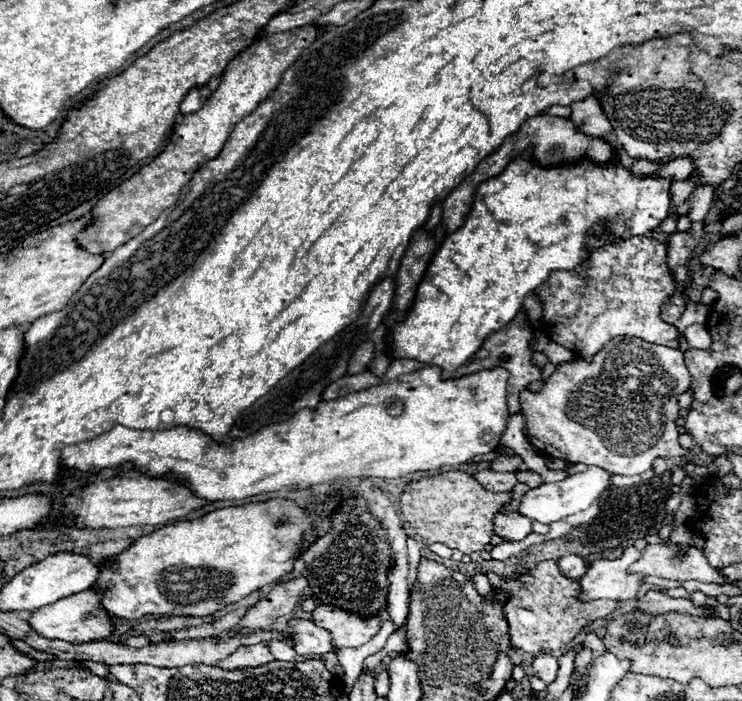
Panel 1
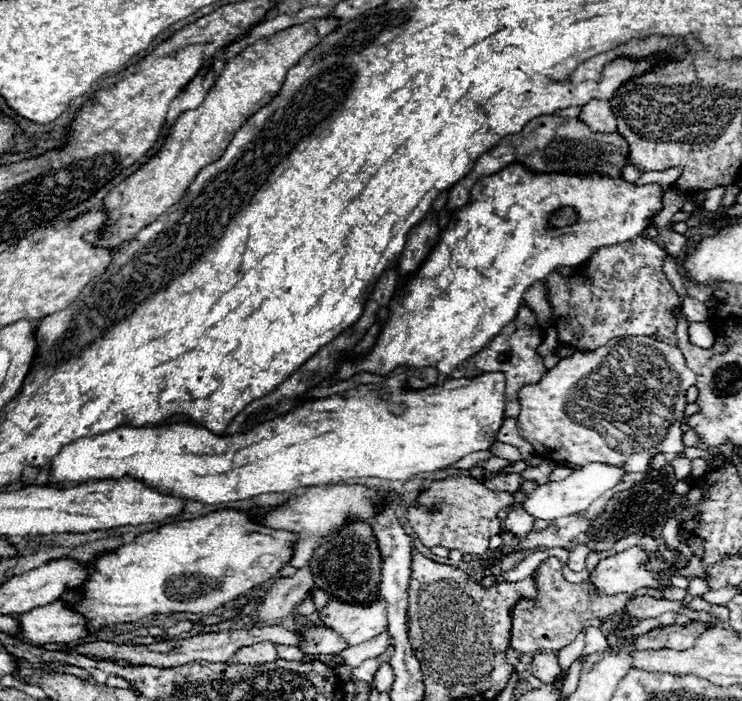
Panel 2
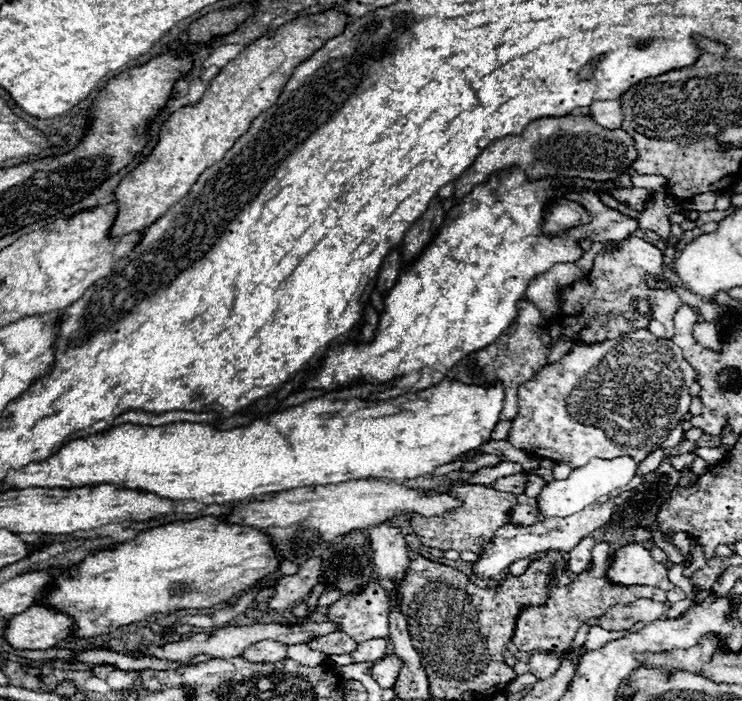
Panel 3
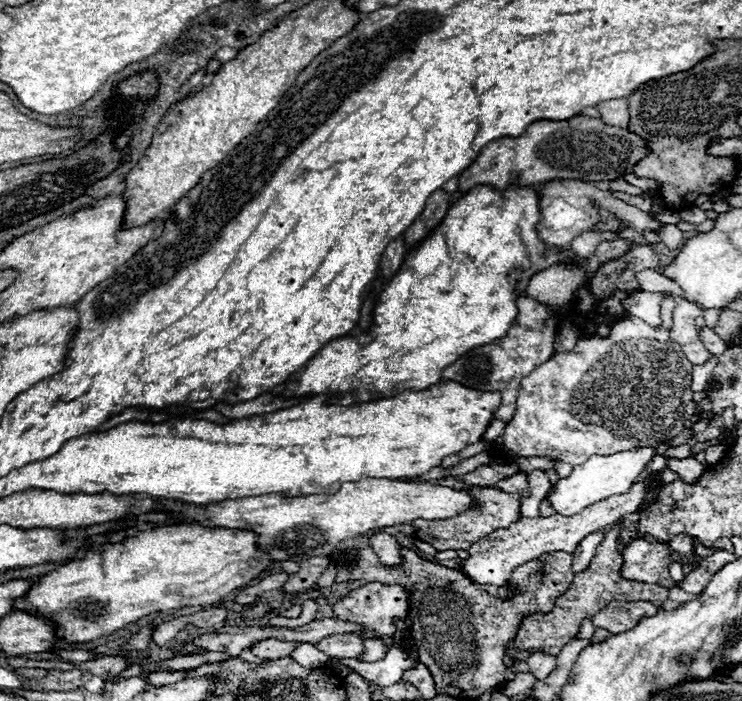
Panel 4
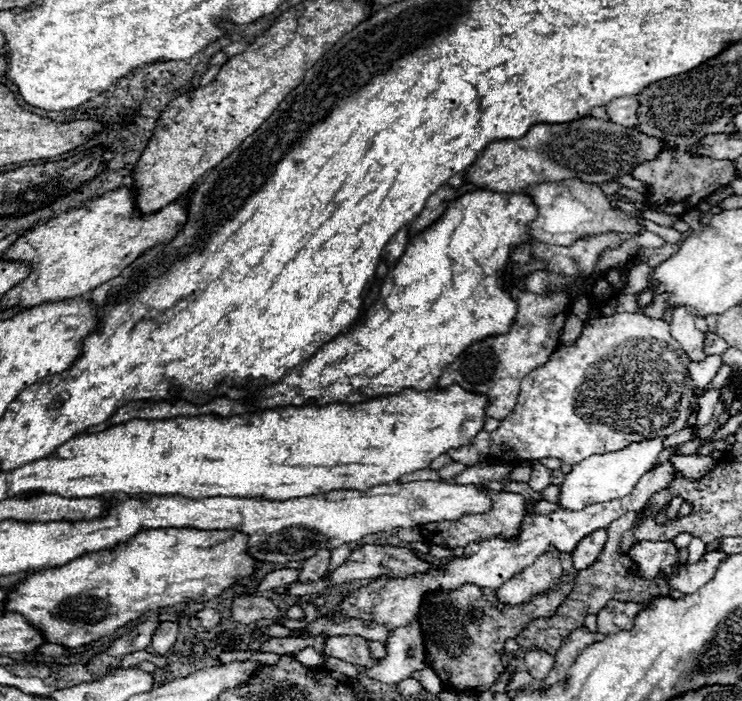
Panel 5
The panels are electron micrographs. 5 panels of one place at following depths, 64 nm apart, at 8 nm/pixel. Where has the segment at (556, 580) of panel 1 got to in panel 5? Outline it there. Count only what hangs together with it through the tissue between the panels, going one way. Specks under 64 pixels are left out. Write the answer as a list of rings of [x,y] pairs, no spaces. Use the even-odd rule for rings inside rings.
[[[628,512],[620,518],[616,518],[616,522],[612,522],[612,526],[606,528],[608,538],[604,544],[604,550],[600,554],[600,558],[586,570],[582,570],[576,578],[576,588],[572,590],[572,594],[562,602],[562,606],[556,610],[556,614],[552,618],[536,618],[532,620],[516,638],[516,642],[524,648],[540,648],[546,650],[548,654],[556,654],[564,642],[564,638],[568,638],[568,634],[572,630],[576,630],[578,626],[582,626],[584,618],[588,614],[596,614],[600,608],[606,606],[608,600],[616,598],[620,602],[638,602],[638,604],[646,604],[650,598],[654,596],[666,596],[670,592],[670,586],[666,580],[662,578],[654,578],[654,580],[646,580],[638,574],[632,574],[632,558],[626,554],[620,554],[618,542],[622,538],[622,534],[626,530],[630,530],[636,522],[638,514],[636,512]]]

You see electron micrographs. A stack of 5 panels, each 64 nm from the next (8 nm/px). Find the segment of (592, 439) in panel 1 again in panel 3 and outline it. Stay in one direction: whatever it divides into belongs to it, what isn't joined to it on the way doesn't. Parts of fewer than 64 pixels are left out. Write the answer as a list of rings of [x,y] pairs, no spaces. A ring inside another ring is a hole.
[[[630,332],[630,334],[622,334],[620,338],[614,340],[606,340],[606,342],[598,342],[598,344],[574,344],[574,348],[562,356],[558,362],[554,364],[546,364],[536,378],[524,382],[518,390],[518,416],[512,420],[512,428],[508,434],[508,442],[518,448],[524,450],[526,454],[538,456],[538,458],[550,458],[554,462],[564,462],[570,464],[572,468],[580,468],[584,464],[588,464],[592,458],[616,458],[620,454],[628,454],[632,458],[636,458],[636,462],[642,462],[650,452],[658,450],[658,448],[674,448],[680,442],[680,422],[684,420],[684,414],[688,412],[690,406],[690,384],[696,380],[696,372],[694,368],[688,364],[688,360],[684,358],[684,354],[680,350],[670,350],[670,340],[668,338],[658,338],[652,332]]]

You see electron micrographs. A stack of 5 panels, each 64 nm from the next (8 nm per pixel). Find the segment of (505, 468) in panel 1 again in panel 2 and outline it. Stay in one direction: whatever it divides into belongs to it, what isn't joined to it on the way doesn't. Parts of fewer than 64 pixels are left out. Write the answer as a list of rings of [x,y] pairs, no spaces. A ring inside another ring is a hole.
[[[492,456],[492,458],[488,458],[488,460],[478,462],[476,466],[484,468],[484,470],[488,470],[488,472],[496,472],[496,470],[502,470],[502,468],[506,468],[506,466],[510,466],[510,464],[512,464],[512,462],[508,462],[508,460],[504,460],[504,458]]]

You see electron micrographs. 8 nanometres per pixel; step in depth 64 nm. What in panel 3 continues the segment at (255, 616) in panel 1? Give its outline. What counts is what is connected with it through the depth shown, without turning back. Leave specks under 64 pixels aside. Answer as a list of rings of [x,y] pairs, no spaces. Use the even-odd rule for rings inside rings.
[[[310,558],[308,562],[300,564],[300,570],[292,576],[282,576],[276,584],[276,594],[270,600],[268,612],[288,612],[292,606],[304,600],[316,586],[322,574],[322,558]]]

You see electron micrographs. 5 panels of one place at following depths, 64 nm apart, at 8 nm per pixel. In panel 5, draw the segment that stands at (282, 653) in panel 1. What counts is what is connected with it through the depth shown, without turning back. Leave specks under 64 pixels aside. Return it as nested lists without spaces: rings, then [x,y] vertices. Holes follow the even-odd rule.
[[[308,648],[308,650],[296,652],[296,660],[300,660],[304,666],[316,666],[316,664],[324,664],[328,660],[328,656],[320,656],[320,654],[316,654],[316,650]]]

